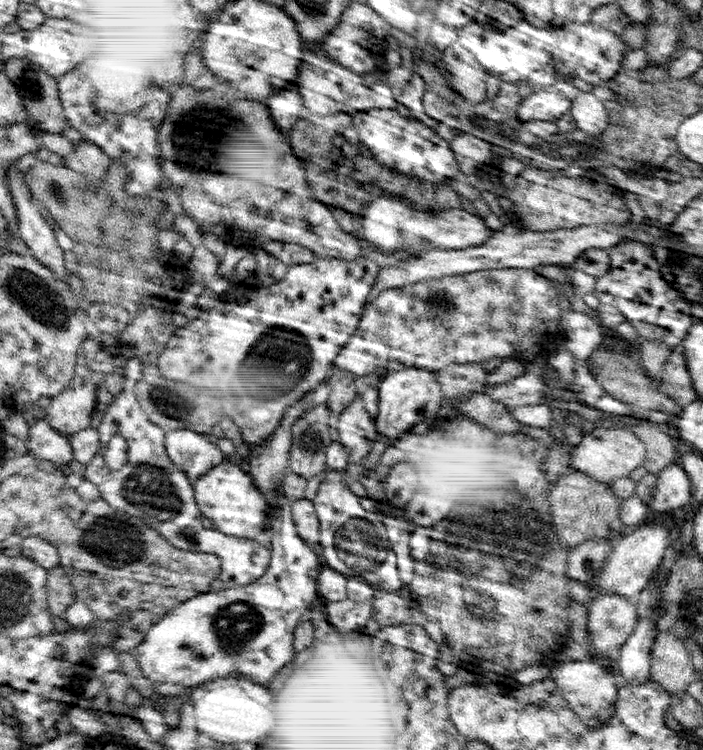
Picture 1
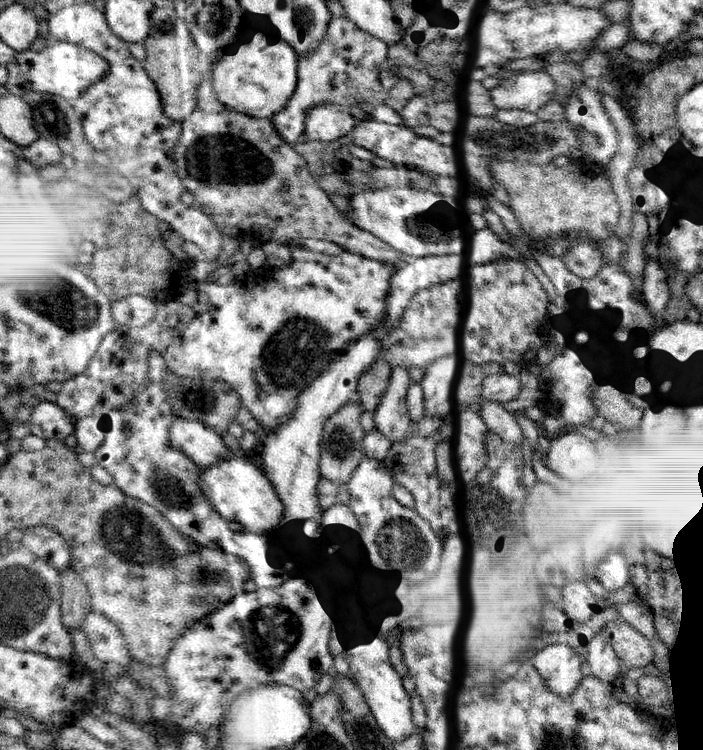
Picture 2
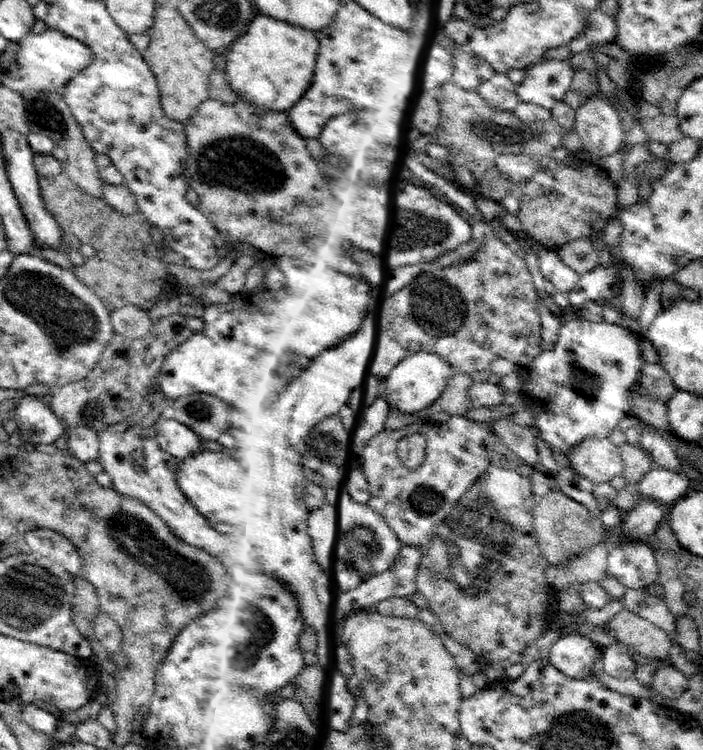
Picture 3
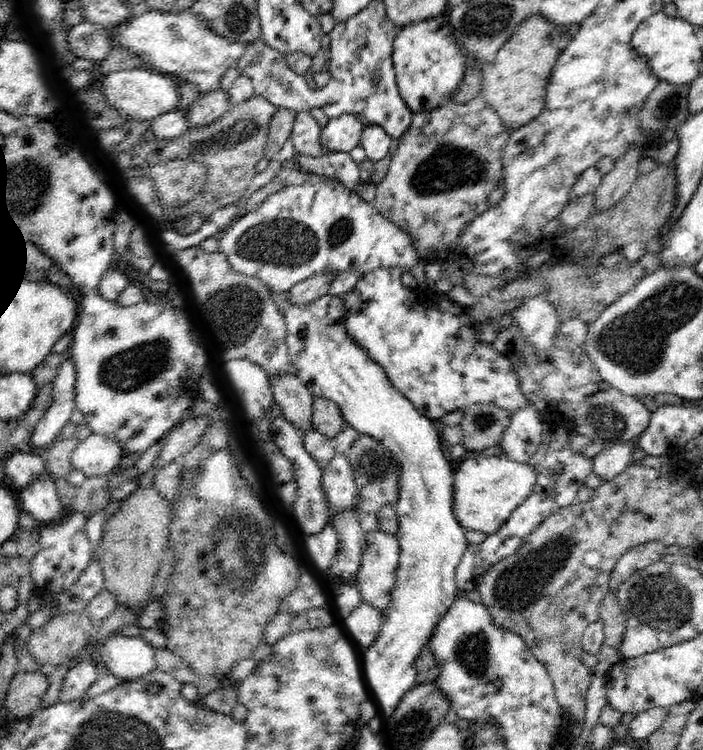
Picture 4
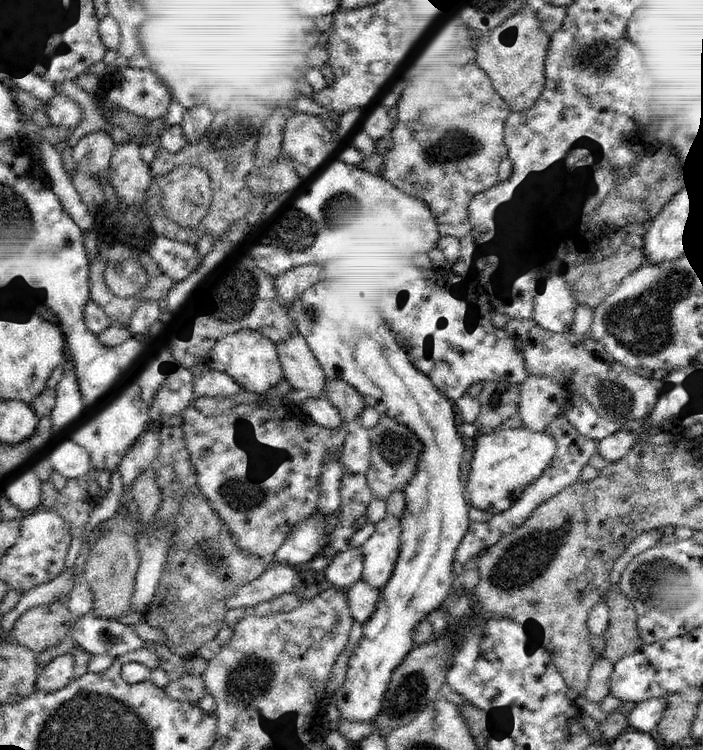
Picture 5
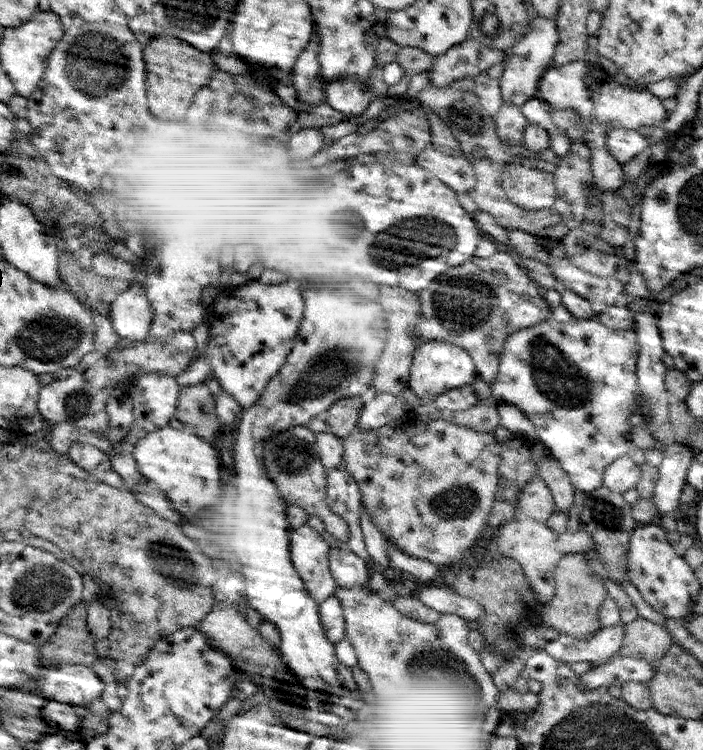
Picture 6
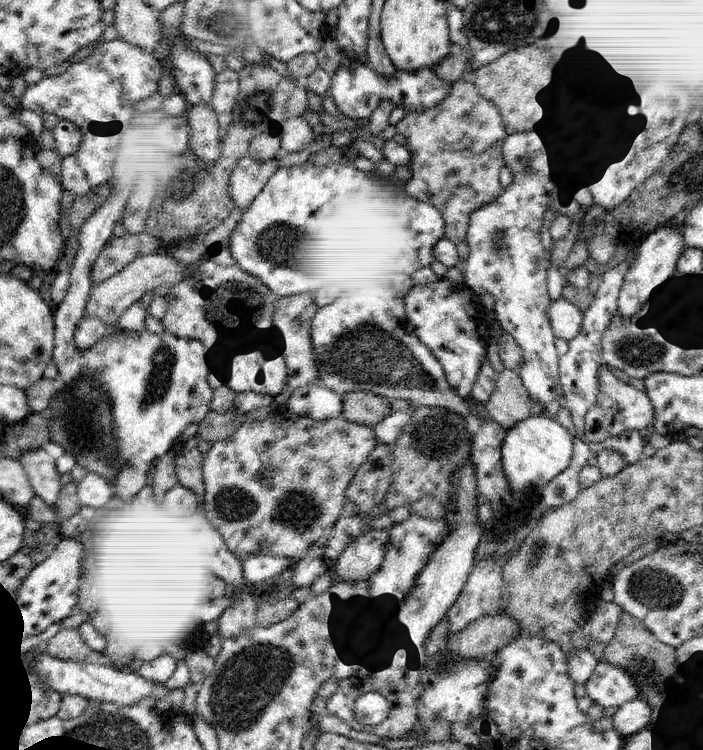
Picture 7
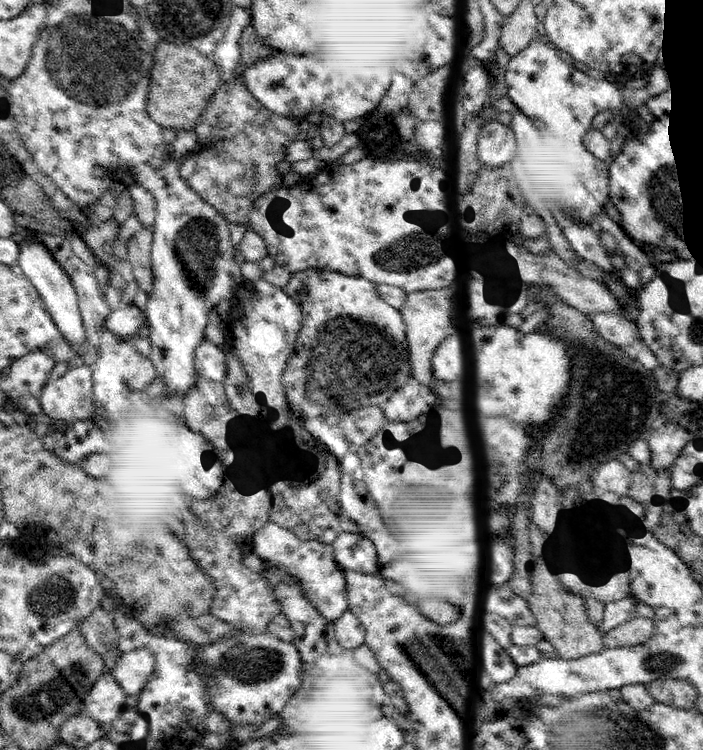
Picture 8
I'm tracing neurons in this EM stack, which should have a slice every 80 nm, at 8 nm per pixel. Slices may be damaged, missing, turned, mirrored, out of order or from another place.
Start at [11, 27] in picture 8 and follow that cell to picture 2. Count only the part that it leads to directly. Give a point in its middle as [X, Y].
[65, 69]

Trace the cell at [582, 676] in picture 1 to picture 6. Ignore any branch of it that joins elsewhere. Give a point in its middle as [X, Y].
[603, 648]

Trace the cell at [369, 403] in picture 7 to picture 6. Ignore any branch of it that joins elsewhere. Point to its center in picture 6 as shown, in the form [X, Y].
[343, 417]

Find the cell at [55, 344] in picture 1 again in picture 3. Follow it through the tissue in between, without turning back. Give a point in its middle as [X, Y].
[40, 325]

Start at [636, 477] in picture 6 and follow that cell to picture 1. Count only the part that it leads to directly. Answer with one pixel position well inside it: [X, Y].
[612, 453]

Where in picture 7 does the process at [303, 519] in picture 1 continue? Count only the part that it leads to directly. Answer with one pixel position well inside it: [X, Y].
[410, 544]

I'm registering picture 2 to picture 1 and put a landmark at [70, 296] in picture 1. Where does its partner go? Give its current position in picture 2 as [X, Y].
[88, 293]

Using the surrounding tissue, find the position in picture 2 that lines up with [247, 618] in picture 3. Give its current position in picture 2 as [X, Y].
[278, 624]

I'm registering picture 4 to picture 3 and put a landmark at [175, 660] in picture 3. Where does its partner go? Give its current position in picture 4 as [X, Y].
[534, 666]

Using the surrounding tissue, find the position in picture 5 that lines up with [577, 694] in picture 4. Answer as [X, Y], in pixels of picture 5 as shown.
[581, 679]

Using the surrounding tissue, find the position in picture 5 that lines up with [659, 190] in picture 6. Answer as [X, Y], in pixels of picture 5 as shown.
[54, 201]

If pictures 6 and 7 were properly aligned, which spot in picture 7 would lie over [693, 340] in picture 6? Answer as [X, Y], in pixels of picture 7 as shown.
[22, 350]

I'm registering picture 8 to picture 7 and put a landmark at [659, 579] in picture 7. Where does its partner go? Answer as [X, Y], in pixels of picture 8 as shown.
[45, 586]

